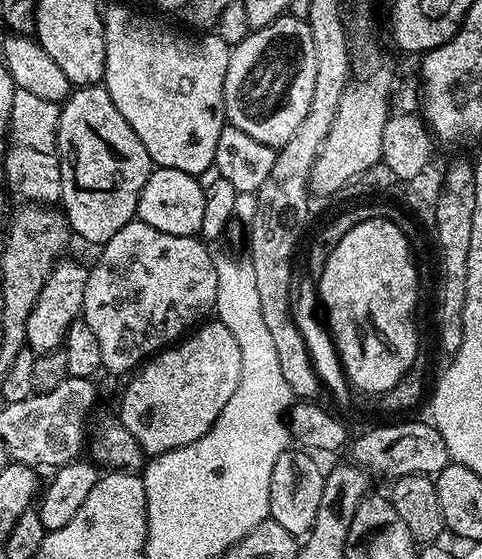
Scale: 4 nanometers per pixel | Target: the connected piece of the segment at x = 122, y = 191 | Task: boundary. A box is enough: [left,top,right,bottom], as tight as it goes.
[56,84,154,246]

